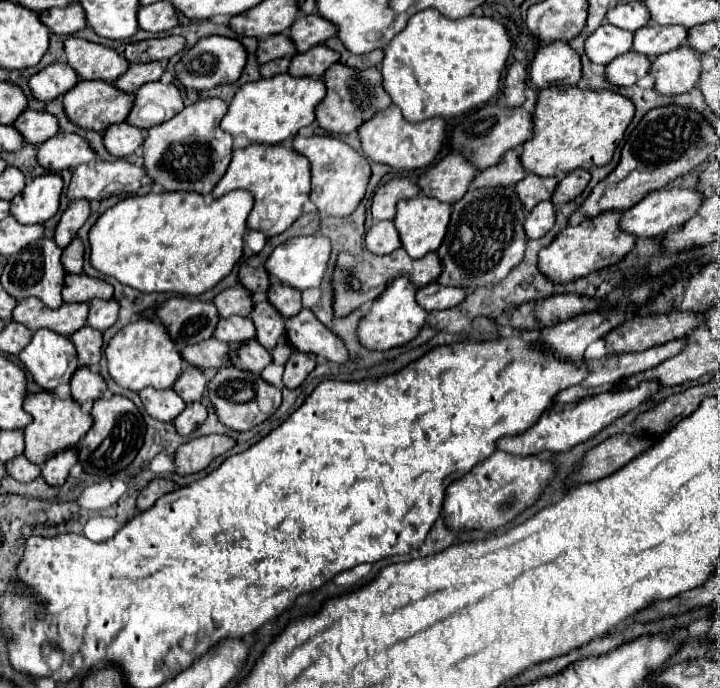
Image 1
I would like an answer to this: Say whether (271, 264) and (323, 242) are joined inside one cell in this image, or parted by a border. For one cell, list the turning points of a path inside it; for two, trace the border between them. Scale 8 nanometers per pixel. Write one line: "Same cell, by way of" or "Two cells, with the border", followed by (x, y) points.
Same cell, by way of (283, 267)

